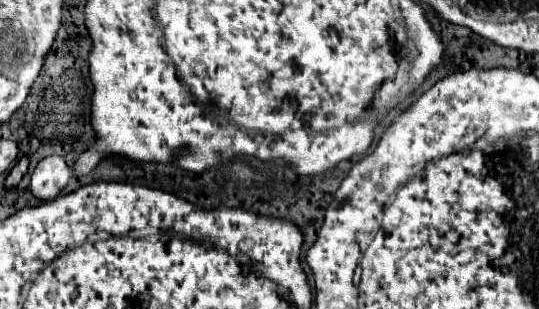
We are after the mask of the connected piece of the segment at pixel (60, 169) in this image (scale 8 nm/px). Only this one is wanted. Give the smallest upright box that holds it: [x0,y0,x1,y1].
[30,157,72,201]

